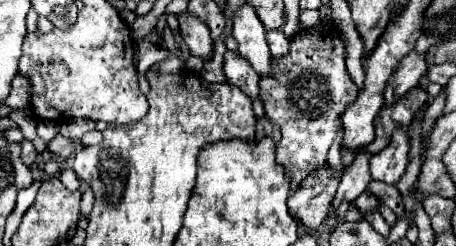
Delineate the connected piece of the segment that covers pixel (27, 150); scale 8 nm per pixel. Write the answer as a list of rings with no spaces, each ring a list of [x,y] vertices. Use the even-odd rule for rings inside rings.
[[[24,138],[24,140],[22,140],[22,160],[24,160],[28,166],[32,166],[32,164],[36,162],[36,156],[38,156],[38,152],[36,152],[34,144]]]

